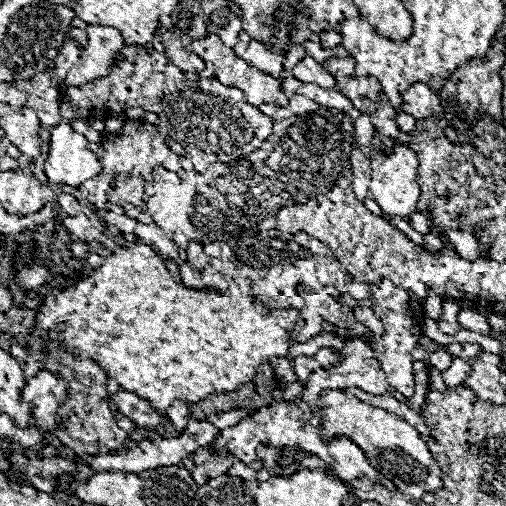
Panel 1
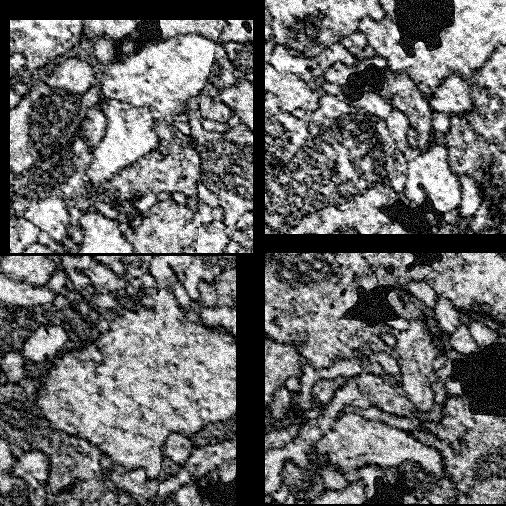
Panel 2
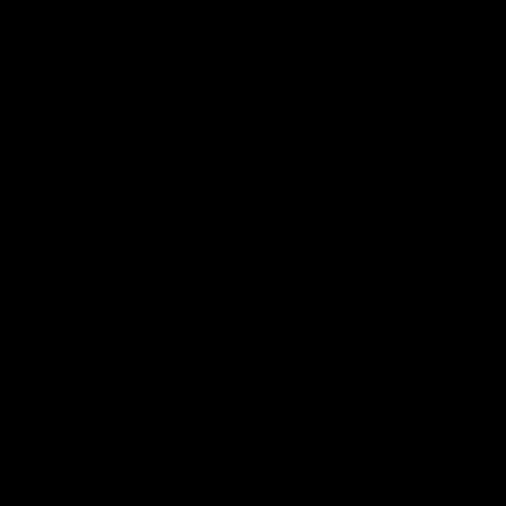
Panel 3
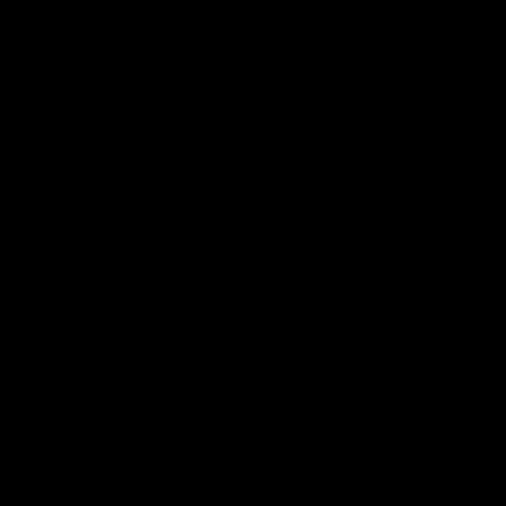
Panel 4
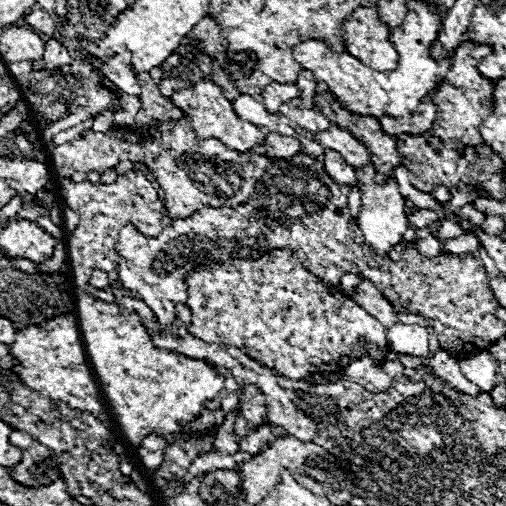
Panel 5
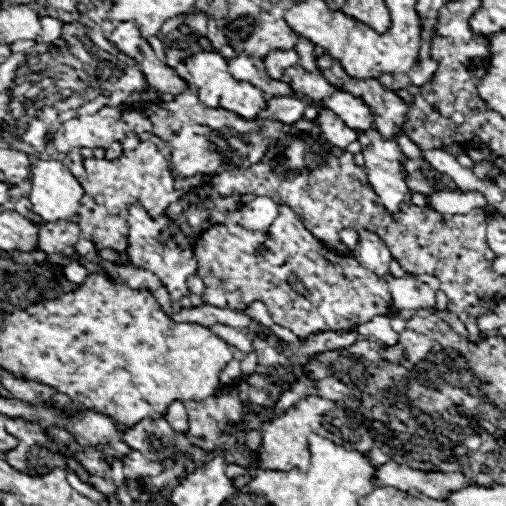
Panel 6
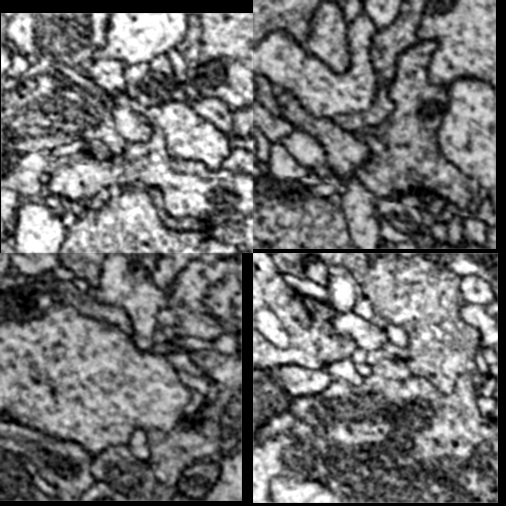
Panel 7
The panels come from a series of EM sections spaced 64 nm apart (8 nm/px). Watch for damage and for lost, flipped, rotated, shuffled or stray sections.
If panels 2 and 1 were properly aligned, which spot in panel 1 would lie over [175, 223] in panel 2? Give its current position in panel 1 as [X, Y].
[146, 143]

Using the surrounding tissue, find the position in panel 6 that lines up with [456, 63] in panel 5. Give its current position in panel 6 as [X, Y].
[447, 20]

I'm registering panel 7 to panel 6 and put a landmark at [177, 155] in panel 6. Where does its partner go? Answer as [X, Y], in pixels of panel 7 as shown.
[165, 205]

